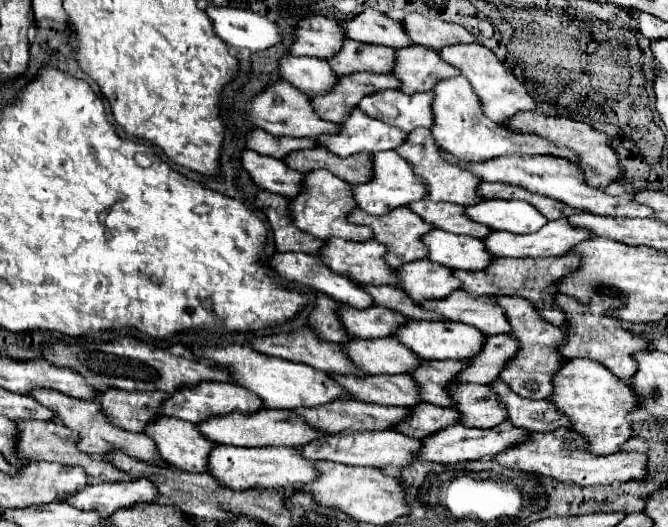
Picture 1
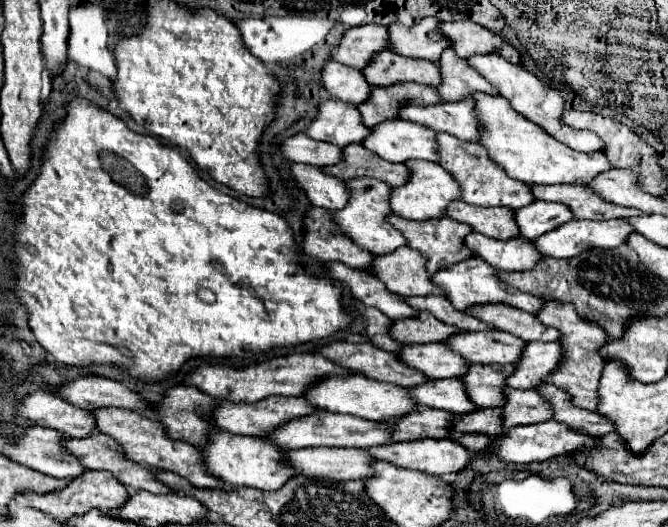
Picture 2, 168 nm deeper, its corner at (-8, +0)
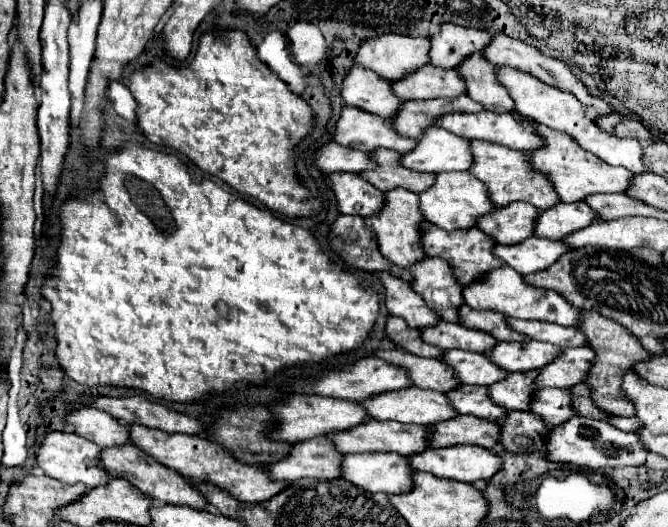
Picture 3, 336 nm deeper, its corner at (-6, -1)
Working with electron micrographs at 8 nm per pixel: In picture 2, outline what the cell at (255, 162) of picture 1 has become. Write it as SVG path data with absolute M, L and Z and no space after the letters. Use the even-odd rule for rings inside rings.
M291 165L297 183L307 193L311 205L325 207L329 211L339 211L349 201L349 189L345 181L325 173L321 167L313 165Z

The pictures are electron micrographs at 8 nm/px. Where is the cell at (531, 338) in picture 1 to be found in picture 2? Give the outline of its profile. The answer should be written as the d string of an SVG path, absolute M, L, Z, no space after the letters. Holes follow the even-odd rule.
M547 301L547 305L543 307L543 311L537 315L545 325L553 325L557 327L563 337L559 339L563 345L563 365L549 375L547 383L553 383L565 391L569 391L569 395L573 397L573 403L581 409L589 409L595 411L597 409L597 383L601 377L601 367L605 367L607 359L597 355L597 351L607 343L607 333L603 327L597 327L597 323L583 319L577 309L573 305L561 305L557 301Z

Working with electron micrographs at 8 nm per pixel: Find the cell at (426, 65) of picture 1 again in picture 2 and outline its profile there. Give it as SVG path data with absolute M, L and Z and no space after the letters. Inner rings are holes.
M447 49L441 55L439 67L441 67L441 75L443 75L443 85L437 87L437 91L447 101L471 97L473 91L481 91L481 93L487 93L487 95L497 95L499 93L483 75L479 75L453 49Z

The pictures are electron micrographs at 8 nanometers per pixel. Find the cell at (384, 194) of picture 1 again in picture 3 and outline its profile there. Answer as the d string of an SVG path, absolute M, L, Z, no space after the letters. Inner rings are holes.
M441 172L435 176L433 186L419 194L419 212L423 214L423 218L445 230L475 226L477 216L487 214L491 206L493 204L487 198L485 184L469 172Z

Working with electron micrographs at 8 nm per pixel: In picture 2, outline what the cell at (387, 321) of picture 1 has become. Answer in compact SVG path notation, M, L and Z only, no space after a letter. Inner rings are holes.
M421 311L415 319L393 321L391 335L401 343L443 343L449 335L457 335L461 329L439 321L433 313Z

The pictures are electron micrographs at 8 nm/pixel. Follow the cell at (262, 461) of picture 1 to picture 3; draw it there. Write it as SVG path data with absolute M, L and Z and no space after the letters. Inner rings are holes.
M343 454L341 478L369 492L407 492L411 466L399 454Z

